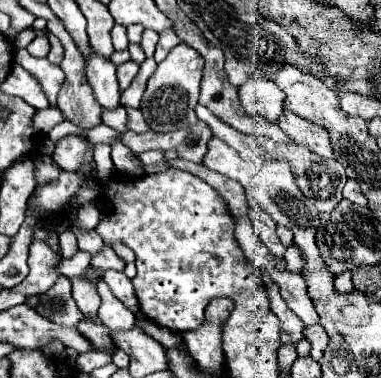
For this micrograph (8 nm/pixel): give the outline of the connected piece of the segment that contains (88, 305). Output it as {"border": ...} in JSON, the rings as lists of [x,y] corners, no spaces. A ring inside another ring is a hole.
{"border":[[[73,278],[73,298],[85,316],[97,316],[101,298],[93,284],[89,284],[81,278]]]}

